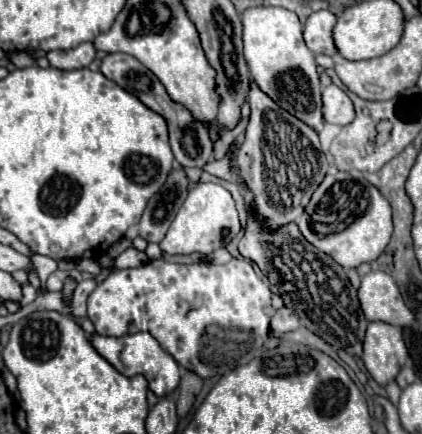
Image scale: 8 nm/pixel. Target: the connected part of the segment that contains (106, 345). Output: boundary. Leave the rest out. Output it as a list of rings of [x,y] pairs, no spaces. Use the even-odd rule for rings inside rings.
[[[136,332],[130,336],[122,336],[122,338],[110,338],[110,336],[94,336],[92,338],[94,348],[98,350],[100,356],[104,356],[120,374],[142,374],[148,380],[150,390],[158,396],[164,398],[166,394],[172,394],[178,384],[180,384],[180,366],[176,364],[176,360],[166,354],[160,344],[148,334],[148,332]]]

